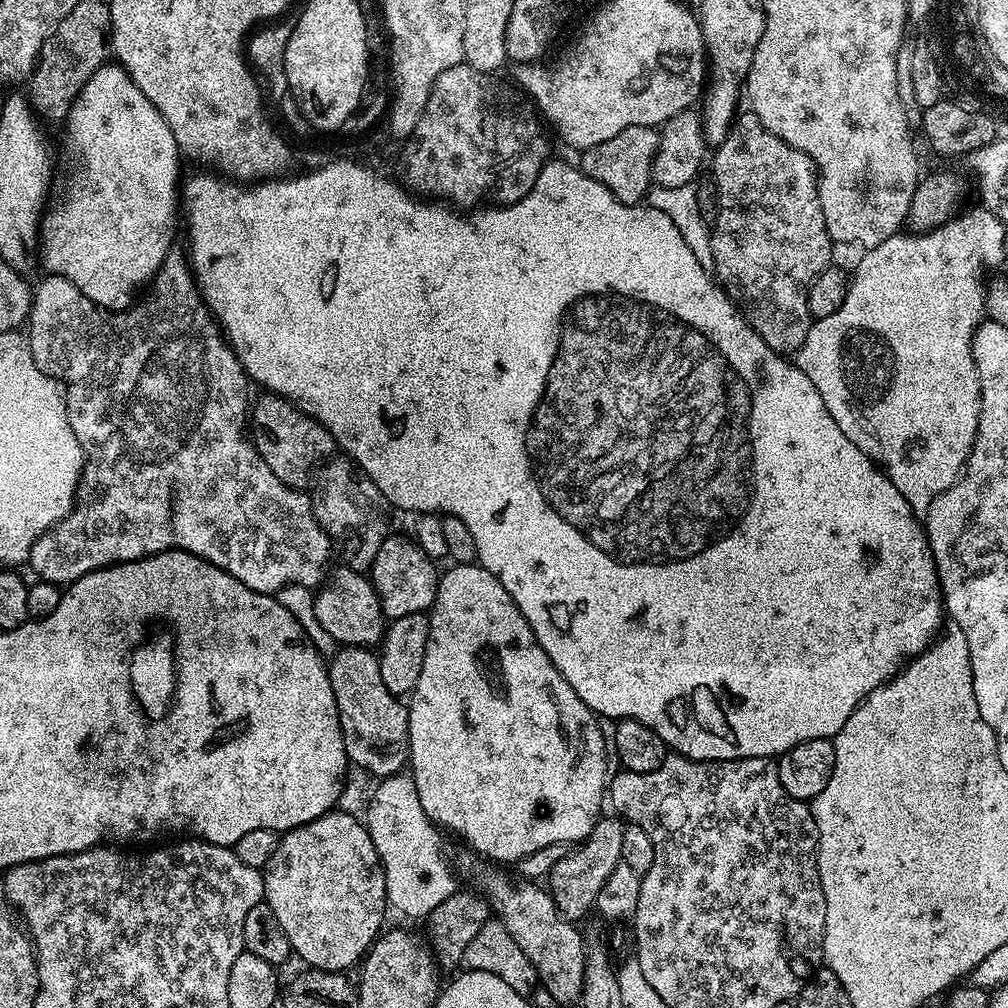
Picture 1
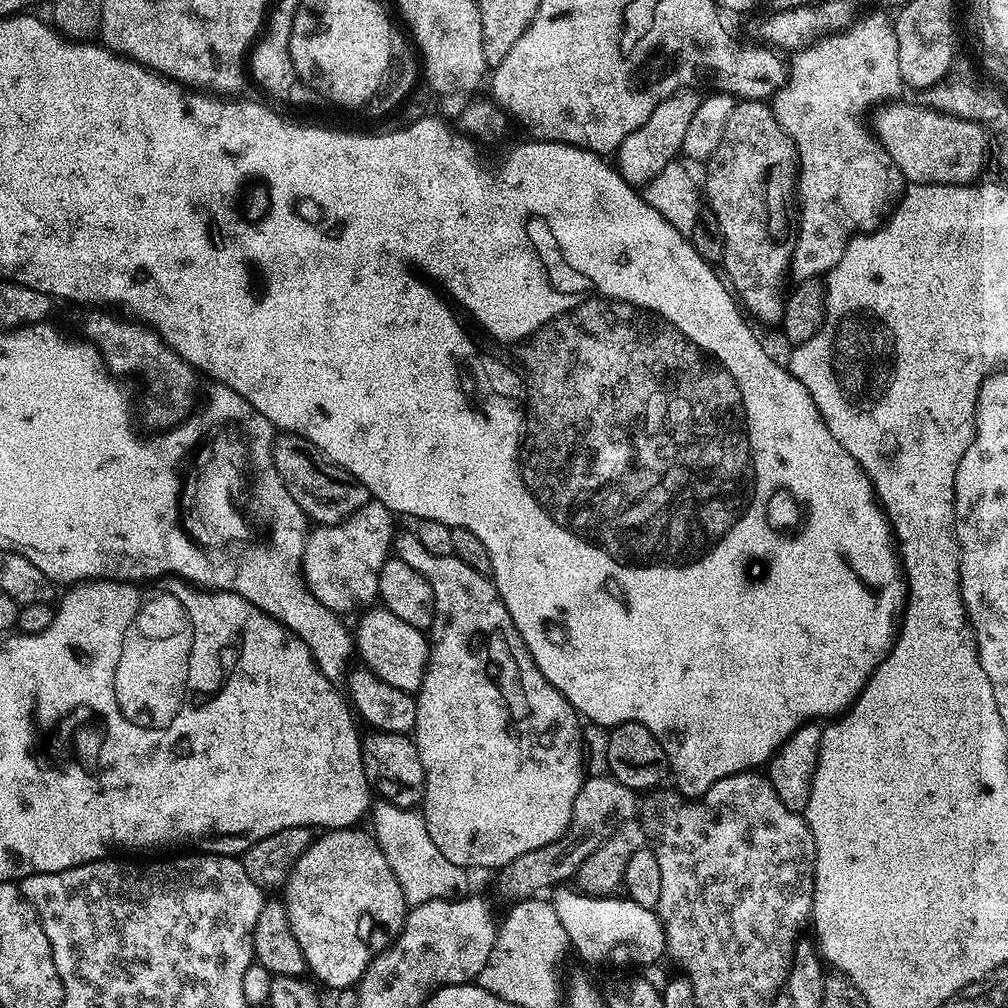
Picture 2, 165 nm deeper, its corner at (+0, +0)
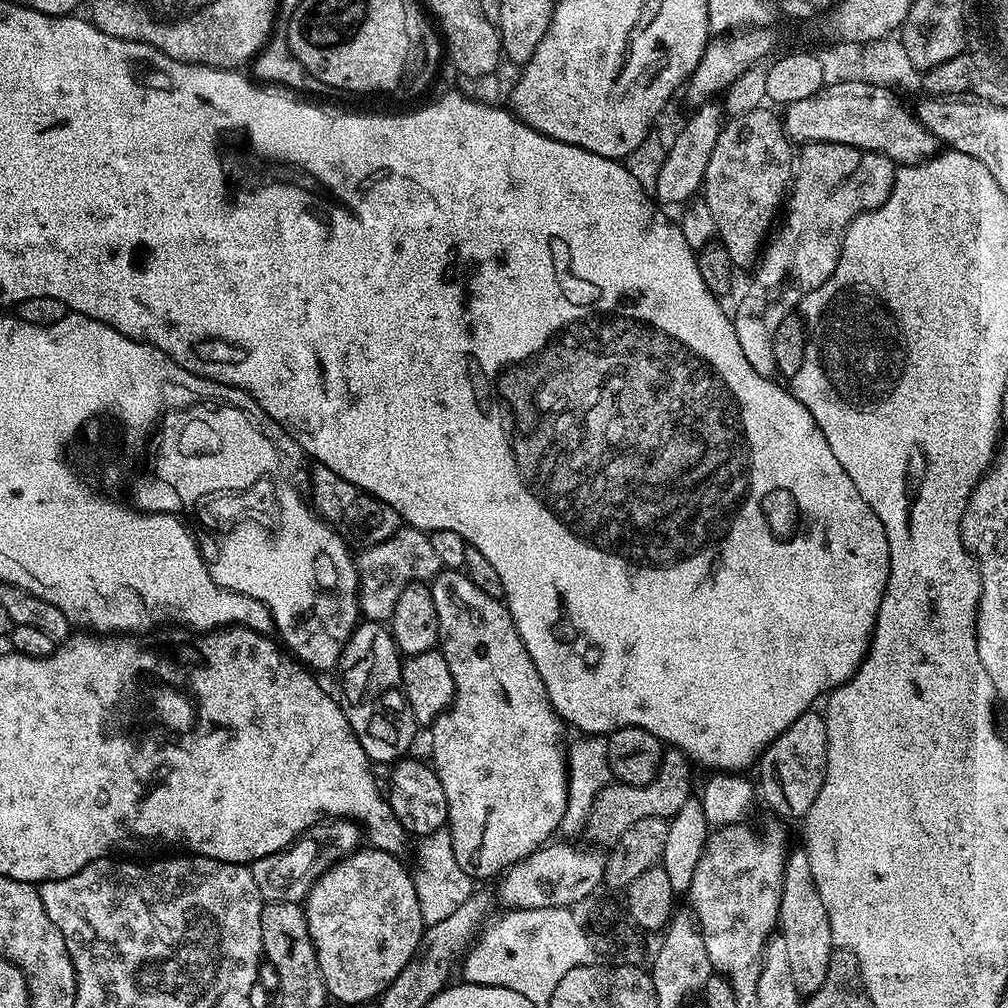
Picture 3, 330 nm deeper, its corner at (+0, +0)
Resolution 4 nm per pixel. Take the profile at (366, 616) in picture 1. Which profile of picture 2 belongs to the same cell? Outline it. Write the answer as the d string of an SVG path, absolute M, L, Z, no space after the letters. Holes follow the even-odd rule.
M383 606L369 607L361 616L364 617L357 622L356 628L354 624L354 648L359 659L360 656L364 659L365 666L376 675L373 677L379 683L401 688L404 692L419 692L428 665L429 637Z

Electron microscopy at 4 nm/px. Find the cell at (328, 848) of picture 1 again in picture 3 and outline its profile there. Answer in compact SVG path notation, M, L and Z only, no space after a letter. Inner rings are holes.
M371 846L361 847L359 850L351 852L345 860L339 860L332 868L327 868L314 882L314 886L308 892L307 900L303 901L302 907L306 914L306 922L310 926L310 938L316 947L318 954L318 966L322 970L322 978L324 985L328 991L329 997L333 1001L337 1000L340 1004L364 1004L367 1000L375 1001L383 996L384 991L390 986L390 982L394 982L394 978L398 978L398 974L402 974L402 970L406 966L406 962L410 962L410 958L415 955L420 945L421 938L424 937L424 929L426 927L422 918L421 906L418 902L418 894L415 890L415 882L413 873L407 872L400 865L401 861L395 856L391 856L388 852L383 852L381 848Z

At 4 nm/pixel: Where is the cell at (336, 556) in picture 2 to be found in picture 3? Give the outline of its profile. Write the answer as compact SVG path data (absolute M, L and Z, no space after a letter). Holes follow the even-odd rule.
M402 526L386 542L367 545L364 553L356 556L356 568L360 579L360 610L368 622L388 622L394 614L398 596L413 582L430 582L442 570L434 546L430 546L430 535L419 528Z

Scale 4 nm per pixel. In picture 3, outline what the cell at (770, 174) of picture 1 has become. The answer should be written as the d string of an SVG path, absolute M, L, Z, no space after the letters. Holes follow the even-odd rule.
M764 111L731 117L723 125L702 187L702 202L712 215L715 235L737 269L757 263L762 252L760 239L771 226L776 211L779 208L781 211L786 189L794 176L794 148L784 135L784 125Z

